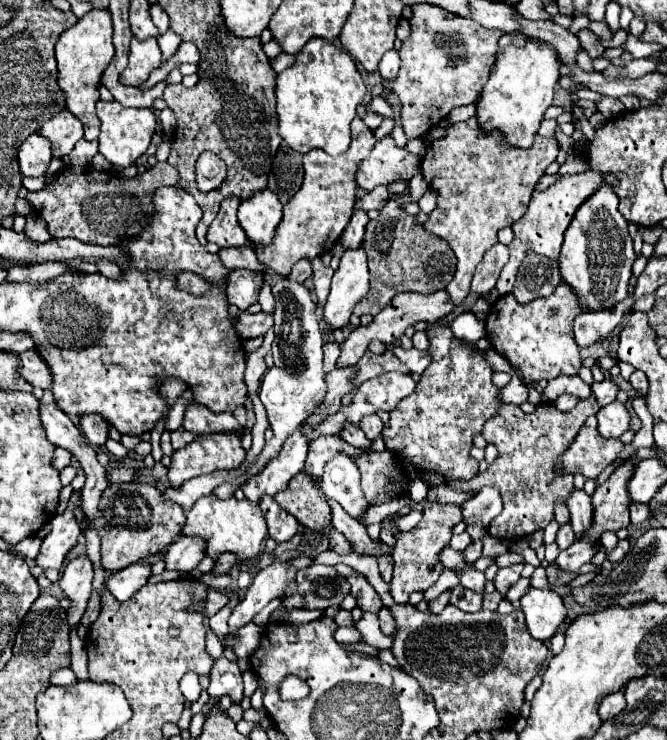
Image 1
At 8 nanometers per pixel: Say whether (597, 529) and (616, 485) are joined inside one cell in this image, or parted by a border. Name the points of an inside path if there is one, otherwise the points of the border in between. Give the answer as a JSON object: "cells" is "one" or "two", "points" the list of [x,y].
{"cells":"one","points":[[606,509]]}

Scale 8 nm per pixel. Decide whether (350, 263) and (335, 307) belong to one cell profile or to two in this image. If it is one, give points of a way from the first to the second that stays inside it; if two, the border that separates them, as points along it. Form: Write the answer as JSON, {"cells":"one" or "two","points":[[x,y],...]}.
{"cells":"one","points":[[344,285]]}

